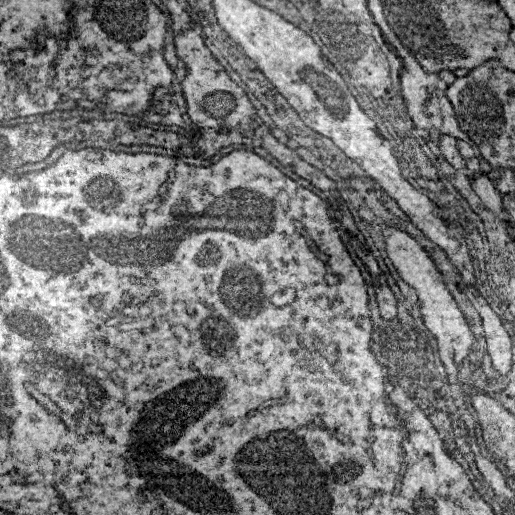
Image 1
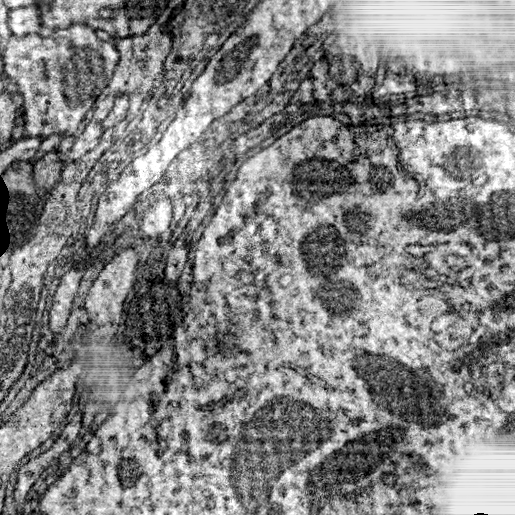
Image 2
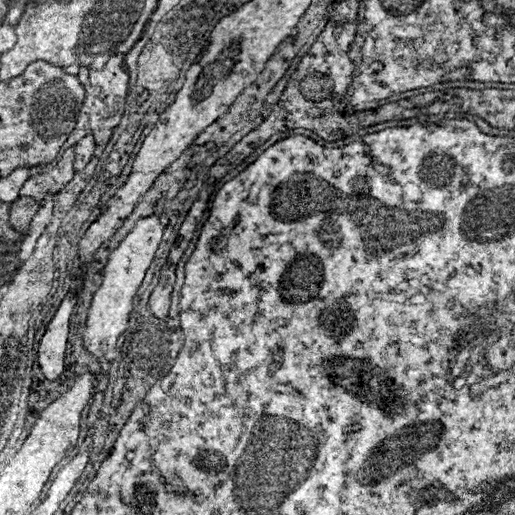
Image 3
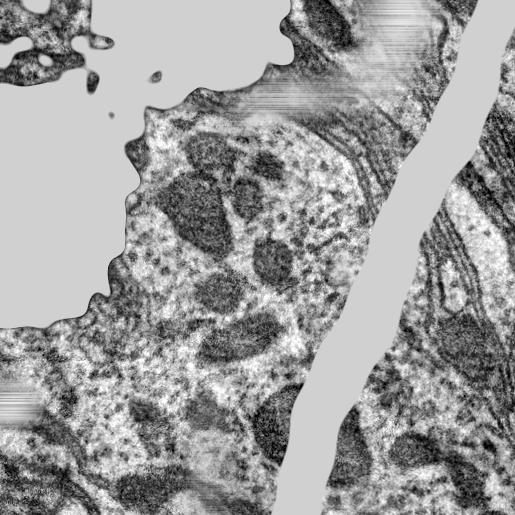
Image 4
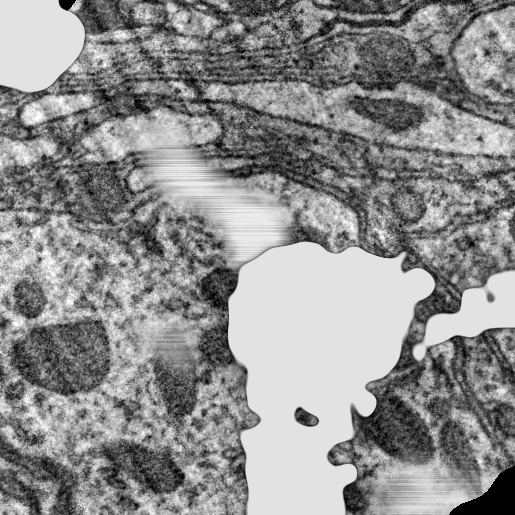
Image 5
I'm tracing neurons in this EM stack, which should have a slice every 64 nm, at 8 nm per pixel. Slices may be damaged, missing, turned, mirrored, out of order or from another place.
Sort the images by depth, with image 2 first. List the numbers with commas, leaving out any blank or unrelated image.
2, 1, 3, 5, 4

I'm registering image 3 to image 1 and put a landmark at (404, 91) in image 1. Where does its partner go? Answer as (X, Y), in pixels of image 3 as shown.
(127, 88)

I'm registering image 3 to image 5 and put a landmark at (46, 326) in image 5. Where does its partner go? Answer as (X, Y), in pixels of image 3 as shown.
(238, 460)

